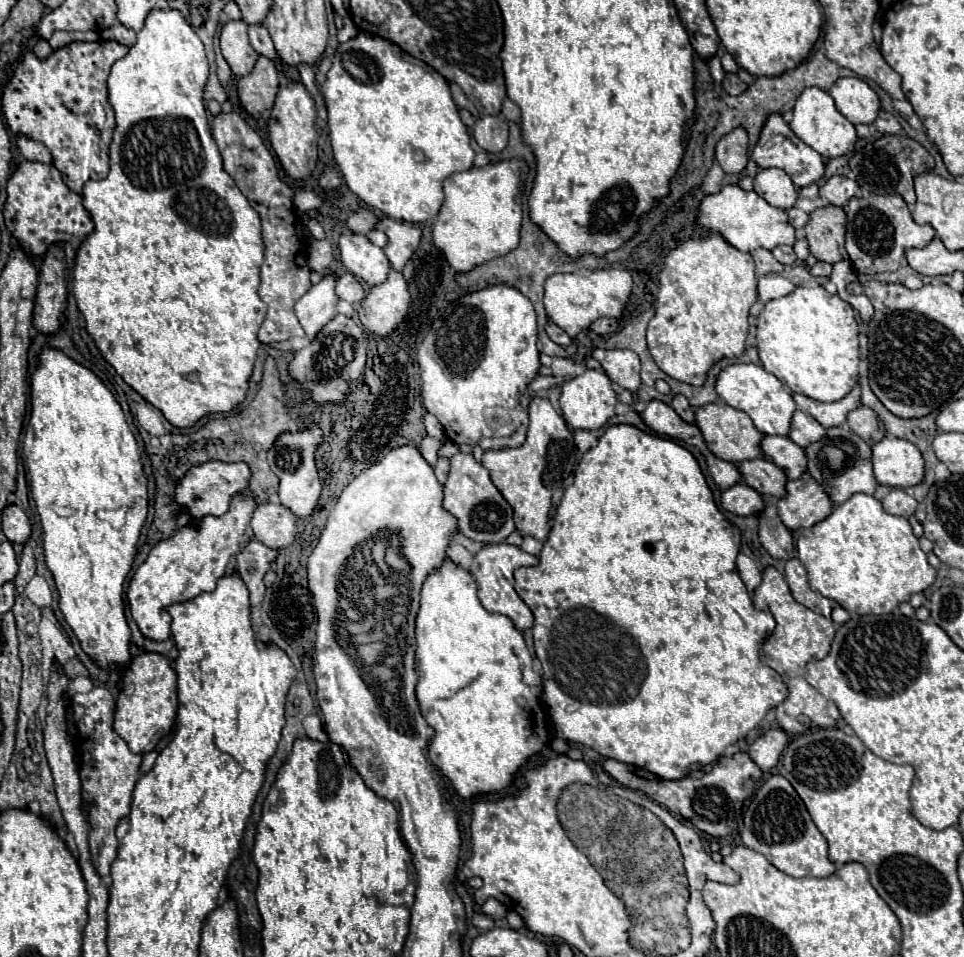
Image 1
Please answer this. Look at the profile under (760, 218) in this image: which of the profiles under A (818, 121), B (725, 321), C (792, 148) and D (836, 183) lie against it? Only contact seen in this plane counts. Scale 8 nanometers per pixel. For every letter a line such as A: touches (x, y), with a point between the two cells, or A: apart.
A: apart
B: touches (728, 242)
C: apart
D: apart

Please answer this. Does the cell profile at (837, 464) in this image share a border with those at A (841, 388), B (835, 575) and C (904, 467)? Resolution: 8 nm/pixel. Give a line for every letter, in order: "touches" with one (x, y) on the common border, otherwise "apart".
A: apart
B: touches (854, 494)
C: touches (872, 466)

